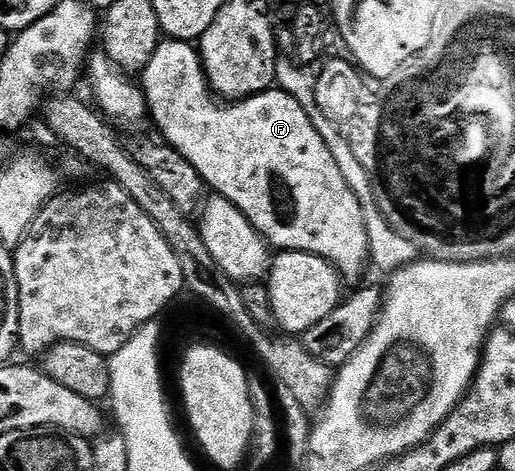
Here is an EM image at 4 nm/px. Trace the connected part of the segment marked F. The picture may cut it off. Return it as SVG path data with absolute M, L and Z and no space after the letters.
M172 38L162 39L160 46L157 47L155 54L151 58L151 62L144 70L143 79L145 79L145 82L143 81L143 89L148 104L148 115L151 117L151 120L153 118L154 122L157 123L158 130L165 135L162 137L171 147L179 148L180 152L192 161L195 170L199 170L201 179L205 181L206 185L216 195L227 198L234 204L253 223L257 233L265 237L266 241L274 249L287 252L310 252L313 256L322 256L324 260L329 261L337 269L338 273L346 281L360 278L361 271L364 270L365 264L367 268L367 261L369 260L369 235L367 234L365 219L363 218L363 210L359 206L359 198L353 193L352 183L339 170L336 158L331 154L331 150L327 150L327 142L323 142L319 130L315 130L311 118L307 118L303 106L299 106L296 98L282 90L268 90L236 102L218 102L214 93L210 91L200 51L192 43Z

